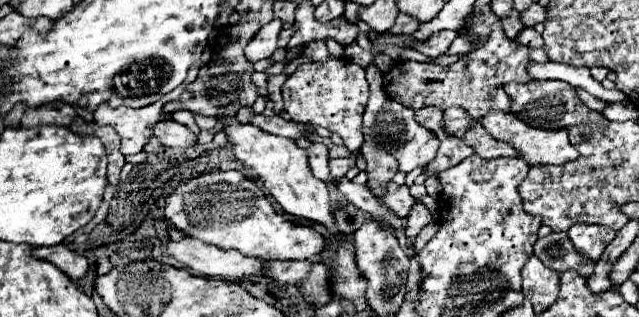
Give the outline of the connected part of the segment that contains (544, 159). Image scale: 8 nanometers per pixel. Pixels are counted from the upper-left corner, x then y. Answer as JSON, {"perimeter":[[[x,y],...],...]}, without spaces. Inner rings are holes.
{"perimeter":[[[504,111],[488,113],[488,115],[484,115],[480,121],[482,121],[484,129],[486,129],[492,137],[496,137],[496,139],[500,139],[500,141],[512,143],[512,145],[522,153],[522,157],[526,159],[528,165],[540,165],[540,163],[544,163],[544,165],[564,165],[564,163],[568,163],[568,161],[576,161],[576,157],[580,155],[580,153],[570,145],[570,141],[568,141],[568,131],[566,131],[566,129],[554,129],[554,131],[550,131],[550,129],[536,129],[536,127],[530,127],[530,125],[526,125],[524,121],[516,119],[516,115],[504,113]]]}

